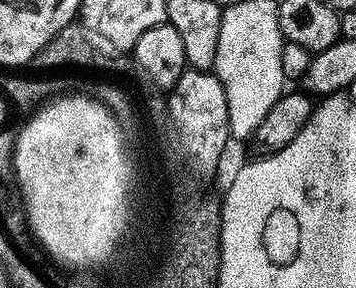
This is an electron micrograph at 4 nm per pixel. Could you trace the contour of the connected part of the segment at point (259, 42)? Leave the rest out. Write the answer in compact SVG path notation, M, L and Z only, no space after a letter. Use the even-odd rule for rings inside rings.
M261 23L257 35L241 35L241 39L229 35L229 43L225 43L225 31L219 29L219 45L215 49L212 70L225 86L229 127L235 127L234 140L245 141L245 133L251 133L253 125L257 131L286 90L283 57L277 59L277 33L273 31L273 23Z

